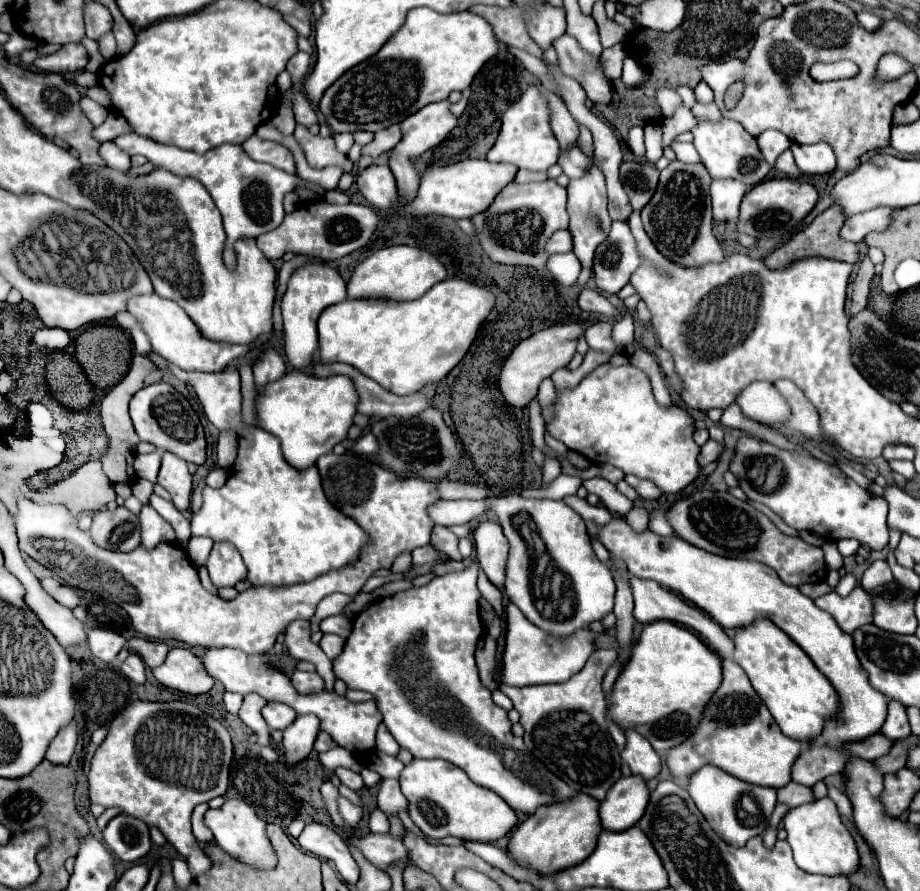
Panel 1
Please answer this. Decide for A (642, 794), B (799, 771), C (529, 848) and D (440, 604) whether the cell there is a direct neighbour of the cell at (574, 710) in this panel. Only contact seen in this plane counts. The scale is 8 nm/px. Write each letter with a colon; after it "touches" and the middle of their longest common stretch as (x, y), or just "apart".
A: touches (611, 788)
B: apart
C: touches (589, 795)
D: touches (547, 767)

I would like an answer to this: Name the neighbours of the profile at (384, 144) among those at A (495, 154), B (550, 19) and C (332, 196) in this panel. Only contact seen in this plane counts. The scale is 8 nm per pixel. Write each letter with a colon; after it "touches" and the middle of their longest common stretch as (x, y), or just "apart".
A: apart
B: apart
C: apart

